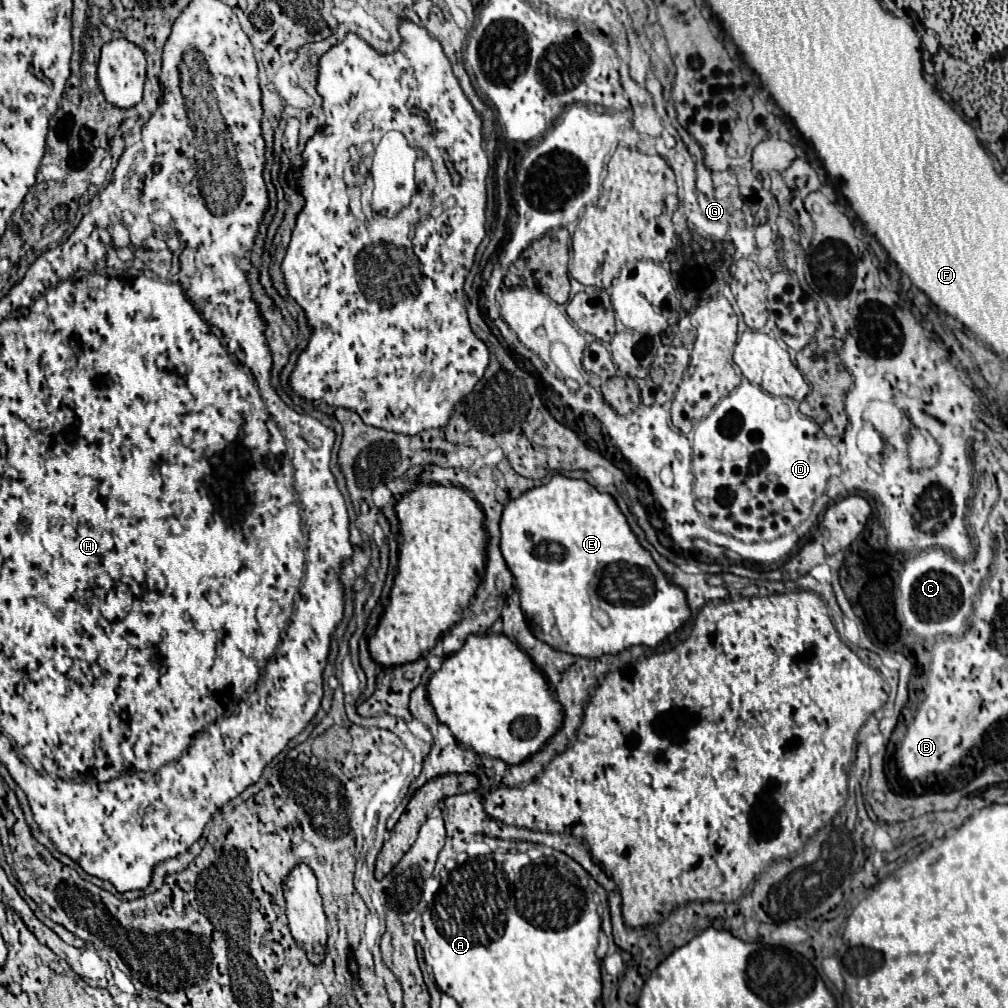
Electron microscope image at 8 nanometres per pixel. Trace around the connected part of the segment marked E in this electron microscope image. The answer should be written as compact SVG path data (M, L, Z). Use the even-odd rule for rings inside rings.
M556 474L556 476L550 478L548 484L542 484L538 488L526 490L520 498L508 502L508 506L504 506L504 512L502 512L502 518L500 518L500 552L504 556L506 568L514 576L516 590L520 594L522 612L526 614L526 618L530 620L534 630L542 630L544 642L548 646L552 646L554 650L560 650L560 652L566 652L566 654L574 654L574 656L584 656L584 658L598 658L602 654L618 654L624 648L634 646L634 644L642 644L642 646L654 648L668 634L672 634L676 628L680 628L690 618L690 610L688 610L684 592L680 588L668 584L668 580L664 578L664 572L656 566L652 556L638 544L638 540L632 534L626 518L620 514L614 498L610 494L598 492L594 486L590 486L584 480L572 480L572 478Z

